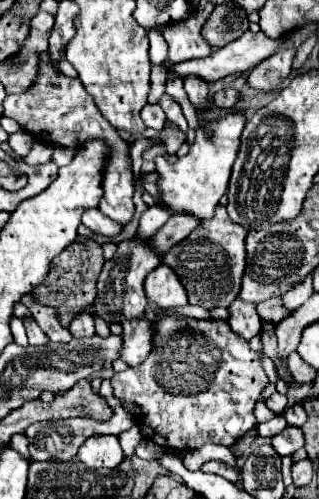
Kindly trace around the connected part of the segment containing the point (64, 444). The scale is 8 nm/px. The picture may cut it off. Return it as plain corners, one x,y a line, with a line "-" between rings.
112,397
106,398
112,409
113,417
107,421
95,421
95,419
59,419
59,421
39,421
35,425
27,427
29,437
29,453
33,461
69,461
75,457
81,443
91,435
121,435
123,431
129,431
133,425
133,417
119,405
119,400

